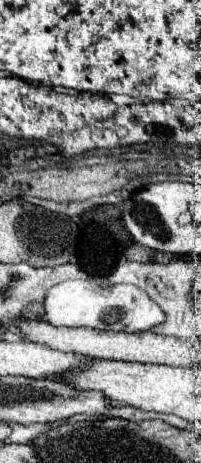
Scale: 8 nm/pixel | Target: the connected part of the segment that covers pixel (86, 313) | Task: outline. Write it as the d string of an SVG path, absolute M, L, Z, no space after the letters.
M82 279L54 285L46 293L44 309L46 309L44 319L56 327L92 327L92 329L108 329L108 331L142 333L166 321L160 305L156 305L156 301L152 301L148 293L144 293L140 287L136 285L102 287Z

